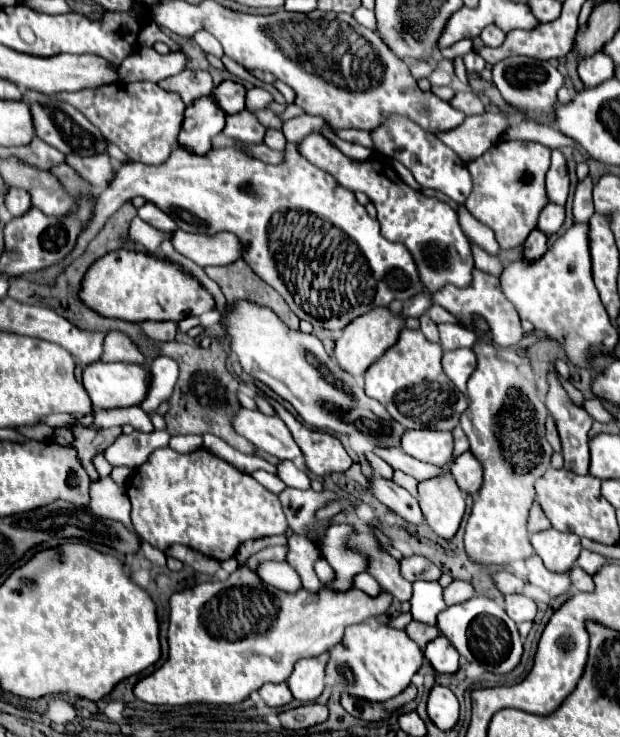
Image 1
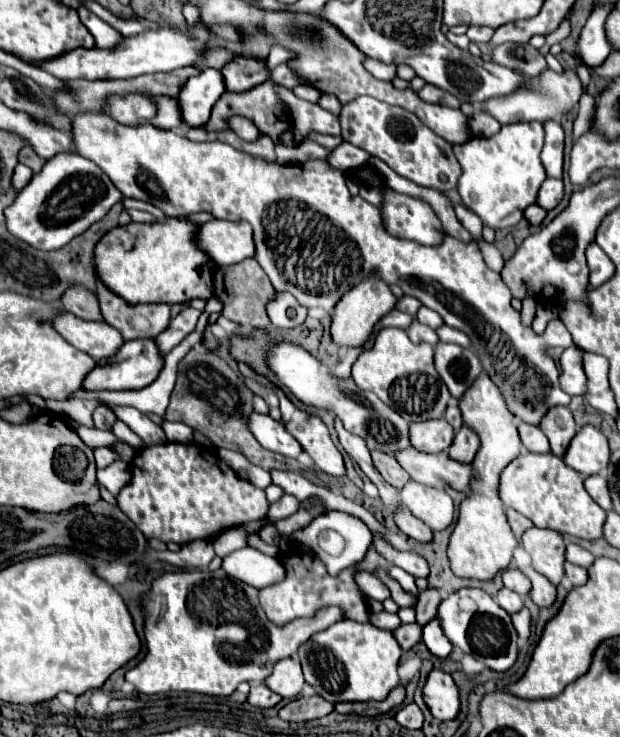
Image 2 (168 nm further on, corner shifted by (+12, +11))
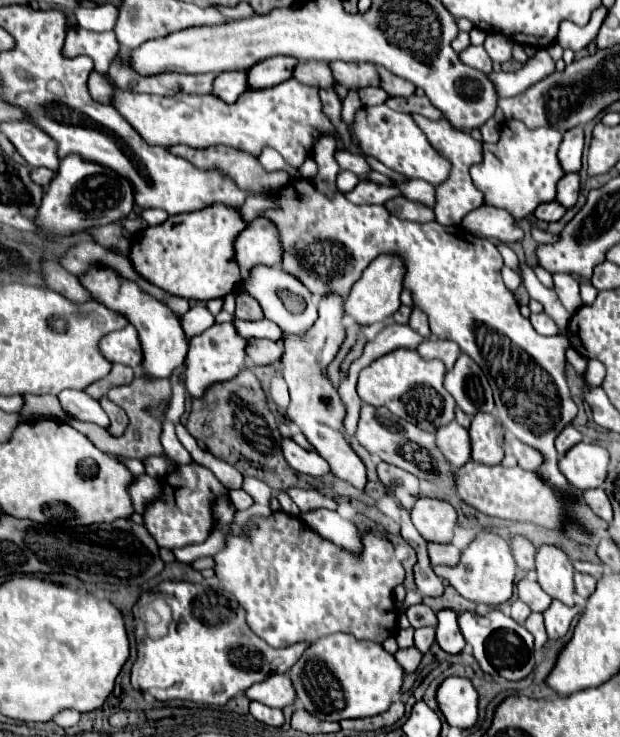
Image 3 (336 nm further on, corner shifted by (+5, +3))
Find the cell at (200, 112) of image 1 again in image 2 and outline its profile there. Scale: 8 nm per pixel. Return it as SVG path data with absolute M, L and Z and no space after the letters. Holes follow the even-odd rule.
M204 68L198 76L190 78L178 98L184 122L192 128L206 124L212 106L224 92L224 78L216 68Z

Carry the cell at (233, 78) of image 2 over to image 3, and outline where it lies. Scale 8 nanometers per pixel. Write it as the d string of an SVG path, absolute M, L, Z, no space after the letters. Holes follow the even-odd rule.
M273 56L271 60L261 60L259 64L247 68L247 84L251 90L263 90L281 84L283 80L291 78L295 64L297 60L291 60L291 56Z

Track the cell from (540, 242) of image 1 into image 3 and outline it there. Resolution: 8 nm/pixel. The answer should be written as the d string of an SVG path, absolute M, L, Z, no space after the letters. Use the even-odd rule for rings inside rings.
M553 200L553 202L541 204L541 206L535 210L533 216L535 216L537 220L543 220L543 222L557 222L563 214L565 214L565 208Z

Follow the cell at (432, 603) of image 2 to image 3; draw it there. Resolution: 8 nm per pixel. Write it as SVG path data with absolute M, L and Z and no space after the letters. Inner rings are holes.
M425 626L425 628L415 630L415 646L421 652L427 652L433 642L435 642L435 628L433 626Z

